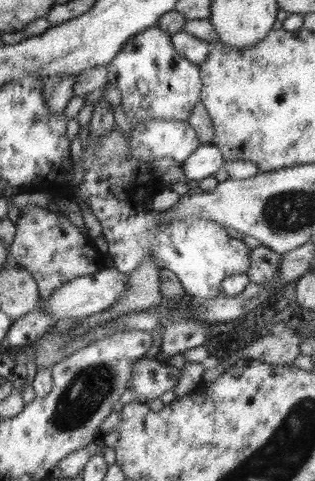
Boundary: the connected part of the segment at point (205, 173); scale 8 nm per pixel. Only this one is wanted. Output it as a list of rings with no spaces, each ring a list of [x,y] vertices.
[[[205,143],[200,144],[180,168],[189,181],[201,181],[215,177],[222,166],[226,166],[226,163],[219,148],[211,143]]]

